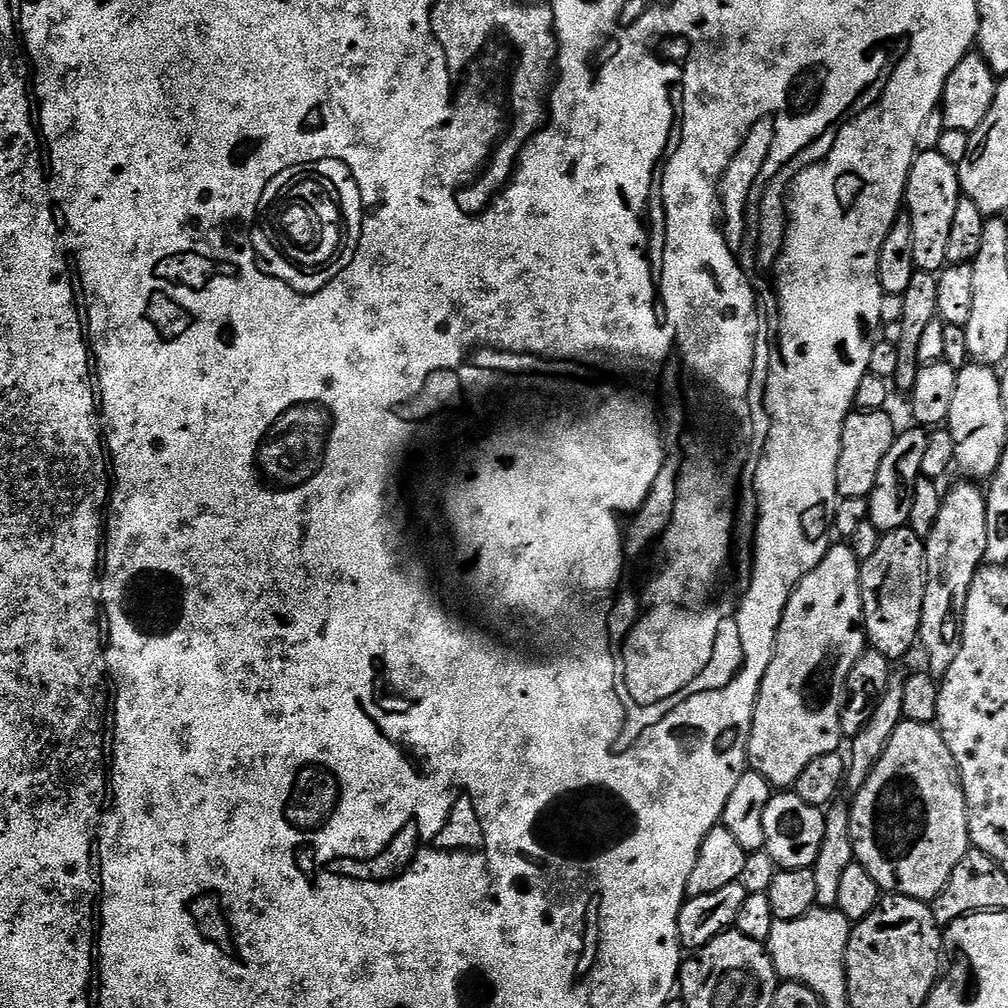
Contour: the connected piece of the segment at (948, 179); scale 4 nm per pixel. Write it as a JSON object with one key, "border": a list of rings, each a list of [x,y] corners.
{"border":[[[920,152],[908,175],[906,193],[906,215],[912,223],[912,249],[917,269],[922,272],[939,273],[948,264],[950,230],[954,227],[954,214],[958,211],[958,202],[962,199],[960,174],[957,165],[946,162],[940,152]]]}

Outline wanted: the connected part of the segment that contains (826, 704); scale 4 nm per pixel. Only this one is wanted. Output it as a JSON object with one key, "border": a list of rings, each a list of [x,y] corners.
{"border":[[[833,543],[819,566],[801,578],[788,600],[780,623],[780,635],[776,637],[776,653],[772,655],[756,699],[752,733],[748,739],[751,771],[760,775],[773,789],[791,789],[798,782],[802,770],[806,770],[814,758],[822,758],[841,747],[839,744],[844,731],[840,713],[844,711],[848,675],[854,670],[860,655],[866,651],[864,607],[860,589],[861,563],[847,543]]]}

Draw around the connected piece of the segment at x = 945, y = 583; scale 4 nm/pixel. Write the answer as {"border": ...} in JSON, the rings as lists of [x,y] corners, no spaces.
{"border":[[[956,484],[943,497],[936,525],[926,538],[928,577],[926,578],[926,598],[922,602],[922,622],[920,623],[919,647],[924,647],[928,655],[927,671],[937,678],[943,678],[954,666],[958,650],[962,646],[966,598],[976,573],[985,563],[986,506],[985,493],[972,484]]]}

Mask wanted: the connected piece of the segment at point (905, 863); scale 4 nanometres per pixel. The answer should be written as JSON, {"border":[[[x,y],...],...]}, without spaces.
{"border":[[[901,720],[882,758],[853,800],[856,801],[850,804],[848,831],[854,846],[855,863],[861,864],[885,893],[925,902],[935,900],[946,886],[954,866],[958,866],[970,850],[964,787],[956,760],[950,754],[939,728],[913,720]]]}

